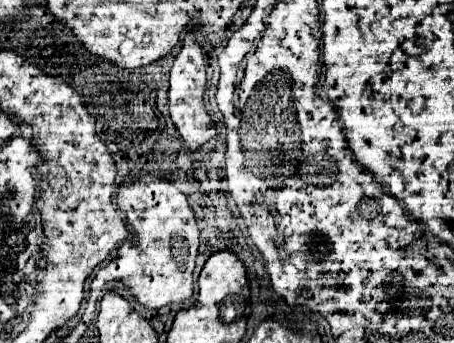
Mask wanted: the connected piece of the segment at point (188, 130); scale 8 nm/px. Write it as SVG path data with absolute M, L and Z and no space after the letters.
M183 40L183 48L177 54L177 58L173 62L173 68L171 68L169 112L171 112L171 120L177 128L177 132L181 134L181 138L185 140L185 144L191 150L201 148L203 144L207 144L217 134L217 128L215 128L211 116L207 114L205 102L203 102L203 92L205 92L205 82L207 82L205 70L207 70L205 50L199 46L197 40Z

